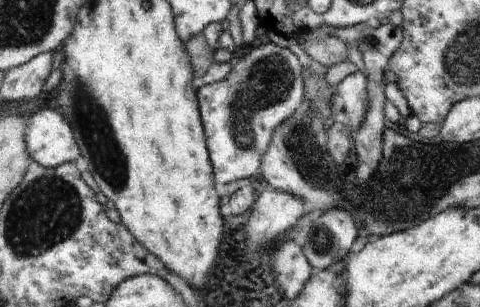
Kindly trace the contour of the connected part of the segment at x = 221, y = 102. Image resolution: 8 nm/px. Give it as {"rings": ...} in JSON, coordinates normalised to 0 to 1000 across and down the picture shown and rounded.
{"rings":[[[554,127],[498,189],[469,257],[413,290],[415,362],[431,446],[444,570],[456,596],[519,583],[542,557],[544,518],[565,472],[573,420],[629,349],[633,225],[602,156]]]}

